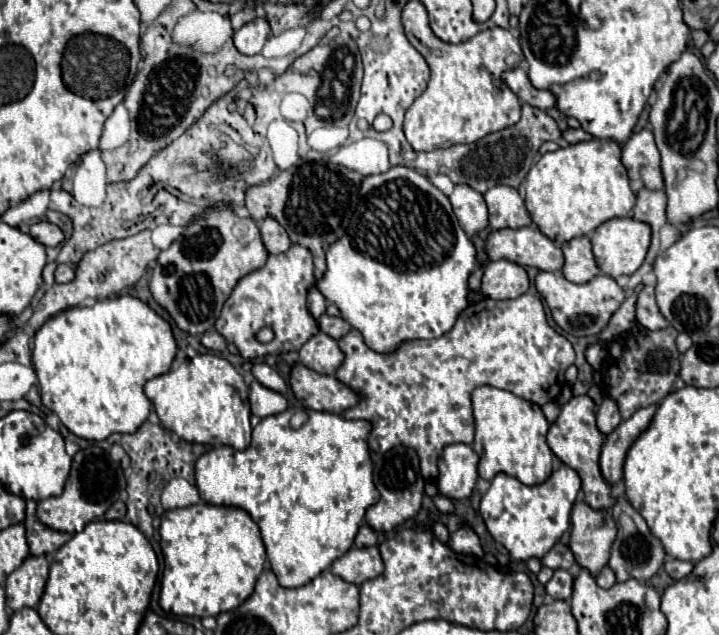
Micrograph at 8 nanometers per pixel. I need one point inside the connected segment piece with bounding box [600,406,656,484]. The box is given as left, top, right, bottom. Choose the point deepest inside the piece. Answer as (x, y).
(616, 445)

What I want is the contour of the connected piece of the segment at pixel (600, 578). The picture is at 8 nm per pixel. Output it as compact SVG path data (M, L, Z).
M604 566L604 568L600 570L600 574L596 576L596 582L598 582L598 586L602 586L602 588L610 588L610 586L614 586L616 576L614 576L614 572L612 572L608 566Z

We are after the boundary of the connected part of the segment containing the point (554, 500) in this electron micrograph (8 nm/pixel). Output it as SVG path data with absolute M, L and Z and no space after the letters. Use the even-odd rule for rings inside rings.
M560 464L542 484L526 486L508 474L498 474L480 500L480 514L494 540L508 548L514 560L542 558L570 528L570 510L580 492L578 474Z

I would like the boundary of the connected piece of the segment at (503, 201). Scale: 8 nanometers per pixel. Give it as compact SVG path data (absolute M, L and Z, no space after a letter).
M498 184L484 194L488 204L488 224L492 230L500 228L524 228L532 224L532 218L524 206L516 188Z

